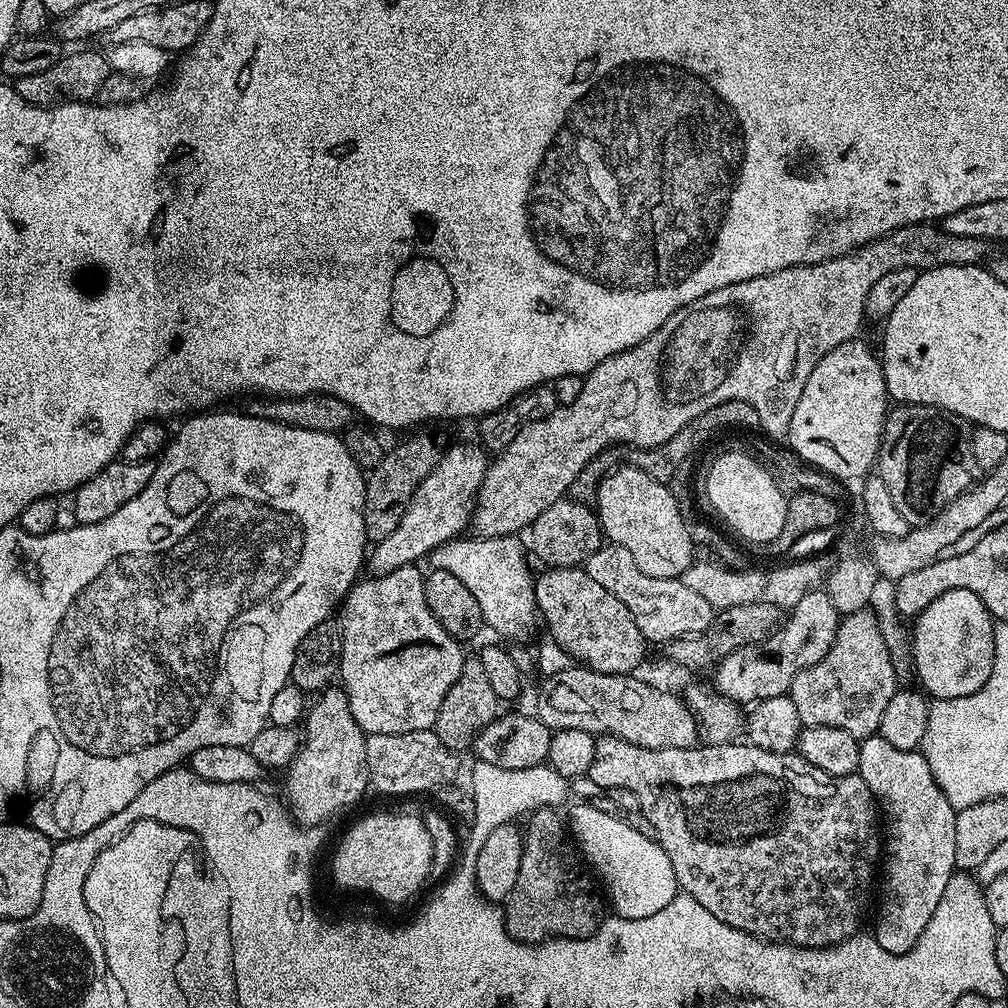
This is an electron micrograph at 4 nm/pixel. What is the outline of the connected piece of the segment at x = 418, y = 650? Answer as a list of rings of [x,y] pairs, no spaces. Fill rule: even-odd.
[[[407,564],[398,570],[390,570],[388,574],[369,575],[368,580],[357,579],[342,601],[344,617],[338,620],[342,634],[338,680],[350,702],[354,720],[368,736],[410,734],[414,730],[431,729],[446,694],[450,694],[450,688],[462,674],[466,653],[460,649],[463,648],[461,641],[446,634],[446,630],[442,630],[442,622],[430,614],[430,606],[426,606],[425,573],[418,569]]]

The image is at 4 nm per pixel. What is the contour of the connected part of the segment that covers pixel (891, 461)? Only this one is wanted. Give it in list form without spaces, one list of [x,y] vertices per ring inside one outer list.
[[[897,403],[884,417],[878,475],[886,482],[899,514],[910,526],[928,523],[944,504],[943,499],[932,496],[932,487],[936,484],[936,467],[943,462],[952,444],[952,428],[944,420],[947,420],[945,413],[925,404]]]

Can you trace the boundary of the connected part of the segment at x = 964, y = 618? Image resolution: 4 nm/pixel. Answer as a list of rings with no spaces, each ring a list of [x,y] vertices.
[[[946,590],[946,594],[938,594],[926,610],[915,617],[916,624],[910,628],[910,655],[914,665],[914,676],[920,679],[919,687],[932,700],[949,700],[950,698],[966,698],[982,686],[986,686],[986,678],[994,670],[994,618],[986,610],[982,598],[970,590]]]

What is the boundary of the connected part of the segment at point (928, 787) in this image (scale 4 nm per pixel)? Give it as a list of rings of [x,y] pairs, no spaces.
[[[865,738],[860,741],[860,755],[858,757],[858,766],[856,767],[856,772],[862,778],[862,782],[866,782],[866,786],[871,790],[873,796],[876,797],[877,805],[882,809],[883,815],[884,812],[888,815],[888,840],[886,836],[886,843],[882,848],[882,880],[884,876],[884,893],[880,896],[880,909],[876,912],[876,929],[874,929],[874,935],[876,937],[876,941],[878,942],[878,946],[882,946],[882,950],[886,950],[890,954],[906,954],[909,950],[912,949],[913,946],[918,942],[918,938],[922,938],[922,930],[926,930],[926,922],[930,922],[930,917],[934,915],[934,910],[938,910],[938,902],[942,902],[942,894],[946,894],[946,886],[949,882],[954,879],[954,873],[957,871],[956,859],[954,858],[954,826],[956,825],[956,813],[957,809],[952,807],[952,804],[946,798],[946,794],[939,788],[936,784],[936,779],[934,778],[934,774],[930,770],[930,766],[926,762],[926,758],[924,757],[923,752],[919,750],[903,752],[902,750],[895,749],[894,746],[890,744],[890,742],[883,740],[881,738]]]

